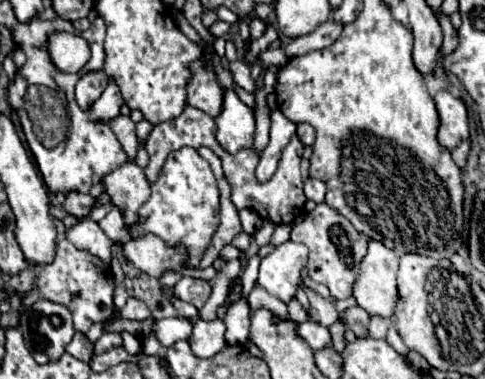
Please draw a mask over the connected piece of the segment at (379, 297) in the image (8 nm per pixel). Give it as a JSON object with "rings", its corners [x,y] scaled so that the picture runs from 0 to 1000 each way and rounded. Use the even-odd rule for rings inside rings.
{"rings":[[[757,633],[757,670],[748,675],[744,697],[740,697],[740,728],[728,749],[728,786],[736,792],[736,802],[757,818],[765,834],[790,834],[802,839],[810,834],[814,818],[814,797],[819,797],[819,702],[823,702],[823,670],[798,649],[790,649],[777,633]]]}

